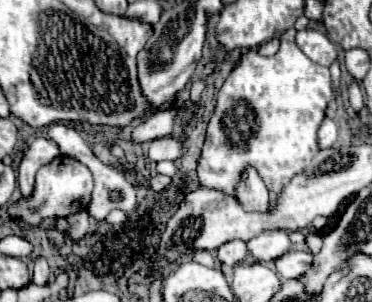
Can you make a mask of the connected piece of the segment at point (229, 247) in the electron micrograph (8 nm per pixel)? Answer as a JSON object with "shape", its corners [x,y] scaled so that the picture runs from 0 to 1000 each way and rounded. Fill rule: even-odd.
{"shape":[[[618,795],[618,801],[608,801],[608,808],[597,808],[586,821],[586,861],[597,874],[629,881],[629,874],[640,874],[640,868],[656,861],[661,834],[667,834],[661,828],[661,801],[651,801],[651,795]]]}

